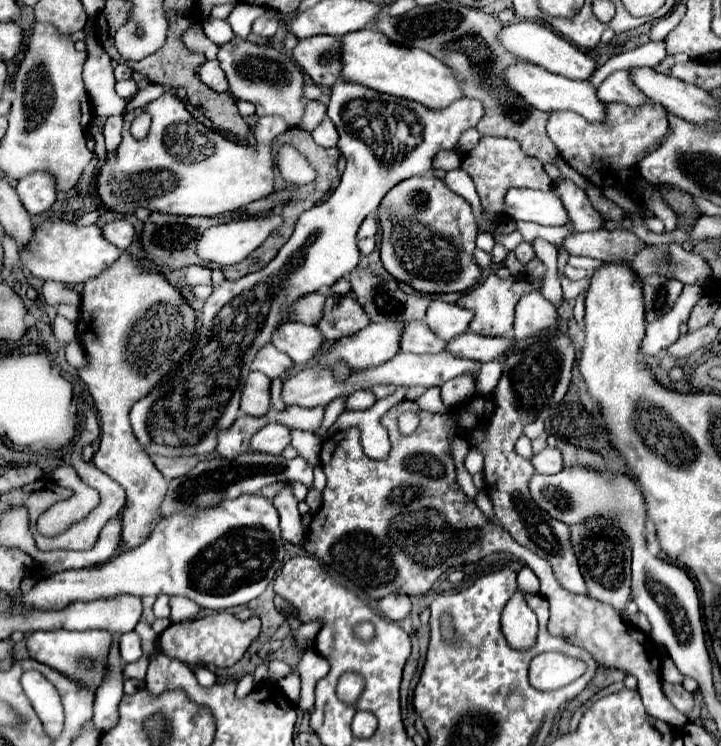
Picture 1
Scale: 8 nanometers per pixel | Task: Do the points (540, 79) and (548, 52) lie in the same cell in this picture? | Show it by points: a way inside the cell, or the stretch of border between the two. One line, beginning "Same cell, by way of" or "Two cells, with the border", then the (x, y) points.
Two cells, with the border (521, 61), (537, 64), (547, 71), (561, 74), (572, 80), (590, 81)

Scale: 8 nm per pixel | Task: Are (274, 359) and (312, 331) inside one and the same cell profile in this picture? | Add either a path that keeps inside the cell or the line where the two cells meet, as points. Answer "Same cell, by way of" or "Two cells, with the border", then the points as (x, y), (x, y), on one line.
Two cells, with the border (272, 343), (278, 350), (281, 350), (282, 352), (285, 352), (288, 356), (290, 356), (290, 358), (295, 362), (295, 365), (297, 367)

